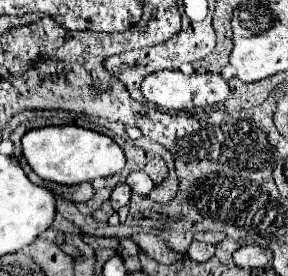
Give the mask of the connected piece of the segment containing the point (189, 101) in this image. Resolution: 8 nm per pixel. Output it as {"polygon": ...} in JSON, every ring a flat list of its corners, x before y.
{"polygon":[[159,70,153,72,149,76,145,76,143,80,143,96,149,102,155,102,161,108,167,110,195,110,199,106,207,106,207,104,215,104,215,102,225,102,229,98,229,86,223,80,221,74,215,72,193,72,193,74,183,74,179,70]]}

